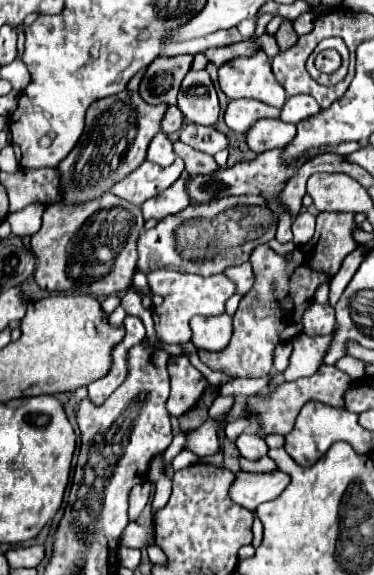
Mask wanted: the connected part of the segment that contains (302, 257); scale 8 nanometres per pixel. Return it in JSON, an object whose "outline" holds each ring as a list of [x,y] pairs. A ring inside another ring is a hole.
{"outline":[[[320,213],[316,221],[316,235],[306,243],[306,251],[302,247],[294,249],[292,261],[276,255],[268,245],[260,245],[250,257],[250,263],[258,273],[258,283],[242,299],[234,315],[232,341],[218,353],[198,351],[202,363],[206,363],[210,369],[236,377],[268,375],[272,369],[274,347],[282,339],[292,339],[292,335],[298,335],[302,331],[302,313],[310,307],[314,291],[320,283],[330,281],[338,273],[344,257],[358,247],[358,243],[352,239],[354,229],[358,229],[354,215]],[[272,283],[276,283],[276,289],[272,289]],[[256,307],[258,315],[254,315]]]}

